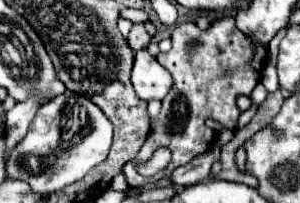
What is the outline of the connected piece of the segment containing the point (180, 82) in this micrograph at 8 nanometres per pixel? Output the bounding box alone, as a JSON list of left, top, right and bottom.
[123,17,267,187]

